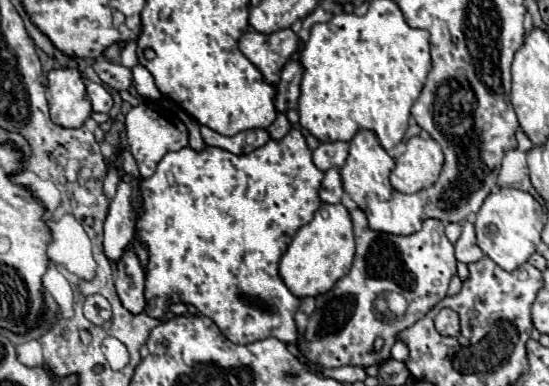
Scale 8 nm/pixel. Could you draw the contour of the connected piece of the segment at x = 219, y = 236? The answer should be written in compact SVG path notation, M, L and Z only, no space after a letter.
M291 128L283 140L269 140L265 146L243 156L213 146L205 146L203 152L195 152L189 146L179 152L167 152L155 174L141 184L145 214L139 218L137 226L141 230L141 240L149 248L145 312L153 318L161 318L167 304L185 302L211 318L235 344L279 338L295 346L299 332L293 316L301 300L293 296L281 276L277 276L277 266L295 230L311 222L311 214L319 210L323 176L325 174L313 164L311 150L297 128Z

